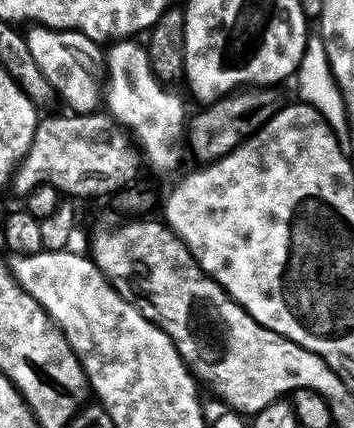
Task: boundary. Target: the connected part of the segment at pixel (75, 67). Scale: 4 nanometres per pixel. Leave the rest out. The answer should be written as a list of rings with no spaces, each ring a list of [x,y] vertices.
[[[38,26],[28,27],[25,35],[29,51],[33,53],[33,62],[37,62],[37,70],[41,70],[41,74],[45,74],[52,93],[56,97],[60,96],[71,107],[68,109],[72,113],[81,116],[98,113],[101,108],[101,76],[100,73],[99,76],[95,73],[95,67],[98,64],[100,67],[101,64],[101,52],[99,56],[100,45],[80,32],[58,32],[52,28],[41,28]]]

